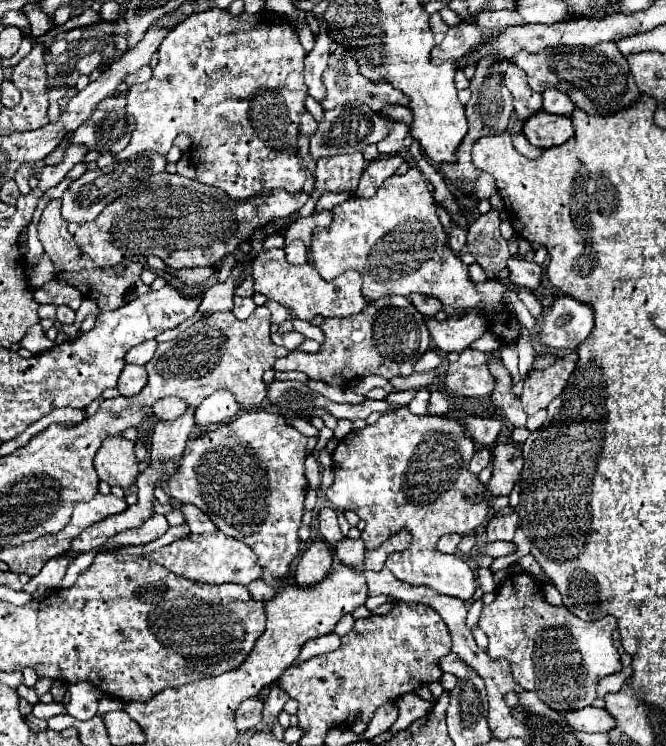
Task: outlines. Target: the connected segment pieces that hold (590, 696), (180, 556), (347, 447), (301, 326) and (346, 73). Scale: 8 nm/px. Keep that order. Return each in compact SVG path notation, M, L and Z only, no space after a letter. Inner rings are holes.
M510 574L498 588L498 596L490 606L482 608L478 626L488 634L488 654L492 660L508 658L512 664L514 680L524 688L538 694L538 698L556 708L558 712L572 712L590 706L596 696L596 686L604 676L616 674L622 670L620 654L612 644L612 632L616 628L614 616L604 616L600 620L586 621L574 616L564 606L550 606L544 600L540 586L530 574Z
M222 532L216 534L190 534L182 540L176 540L174 544L164 546L162 550L150 552L150 560L162 564L170 572L194 580L194 582L208 582L208 584L244 584L248 586L252 580L260 578L262 568L258 566L256 556L252 554L252 548L248 544L242 544Z
M400 408L396 412L382 414L372 426L350 432L338 442L338 448L332 454L334 484L326 490L326 498L334 508L354 510L366 522L366 528L362 530L366 550L378 548L378 544L382 544L402 528L410 530L414 538L410 548L392 554L390 560L386 560L386 568L390 568L398 580L416 586L428 586L440 594L468 602L476 592L476 576L472 568L460 556L446 556L438 552L436 542L444 534L474 532L486 522L486 516L490 512L490 500L472 504L474 498L484 492L484 484L480 484L478 478L468 470L468 462L474 452L474 440L456 420L446 416L414 416L408 408Z
M292 320L292 324L294 324L294 330L300 332L304 338L316 340L316 342L324 340L324 334L322 334L322 330L318 326L314 326L310 322L304 322L304 320Z
M342 50L338 54L330 54L330 60L328 60L328 68L324 70L324 86L326 86L326 100L322 102L322 106L326 110L330 108L336 108L340 104L348 104L348 102L354 102L354 100L360 100L364 104L368 104L372 110L382 110L386 104L402 104L406 106L408 100L402 92L398 92L396 88L392 88L392 84L388 82L380 82L380 84L374 84L370 80L366 80L360 72L358 72L358 66L356 66L356 60L352 58L352 54L348 50Z

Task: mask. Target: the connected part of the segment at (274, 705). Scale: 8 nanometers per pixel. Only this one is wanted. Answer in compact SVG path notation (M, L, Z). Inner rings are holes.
M272 684L270 694L268 694L266 702L264 702L264 712L262 712L262 722L266 724L268 730L274 728L274 722L278 720L278 714L282 712L286 700L288 700L288 696L276 684Z

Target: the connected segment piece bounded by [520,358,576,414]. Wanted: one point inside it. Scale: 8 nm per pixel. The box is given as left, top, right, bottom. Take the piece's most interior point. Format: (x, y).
(541, 387)

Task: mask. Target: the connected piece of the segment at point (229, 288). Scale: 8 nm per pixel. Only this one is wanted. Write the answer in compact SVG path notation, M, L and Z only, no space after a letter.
M236 264L232 268L232 272L230 272L230 276L228 276L226 282L214 284L206 292L206 296L204 296L204 300L200 302L200 308L198 308L204 314L204 318L210 316L210 314L214 314L214 312L228 312L228 310L232 310L234 290L240 284L240 280L244 278L242 270L244 270L244 266L242 264Z

